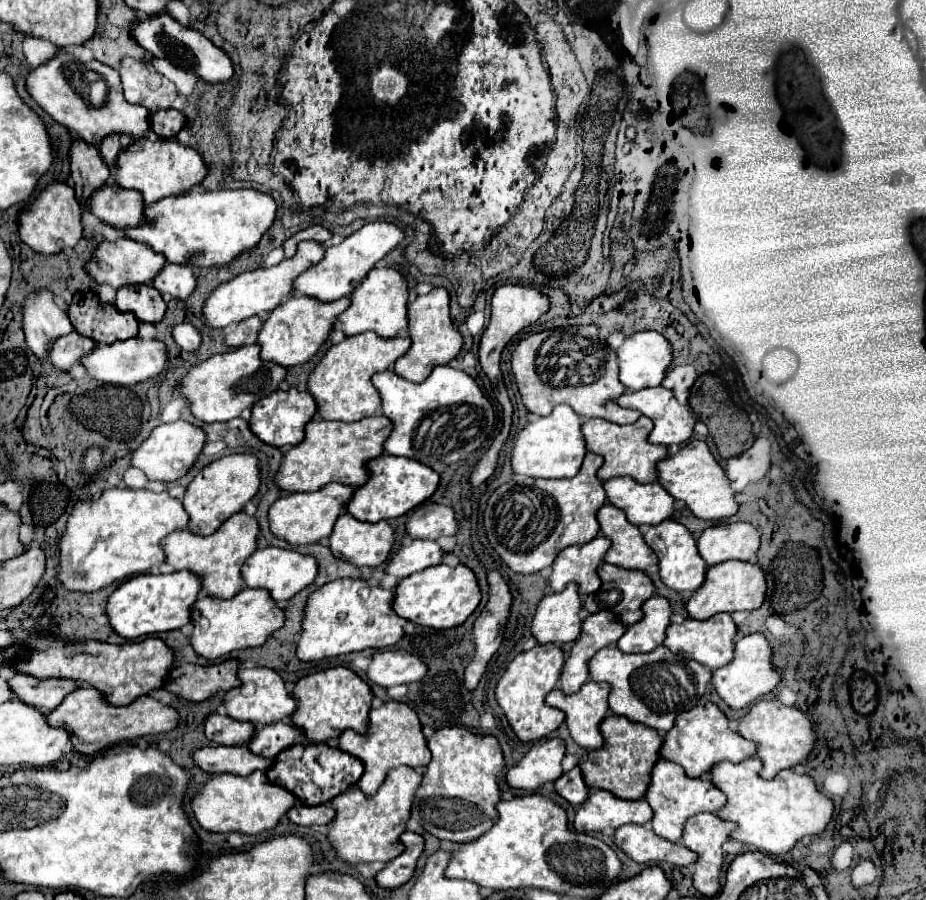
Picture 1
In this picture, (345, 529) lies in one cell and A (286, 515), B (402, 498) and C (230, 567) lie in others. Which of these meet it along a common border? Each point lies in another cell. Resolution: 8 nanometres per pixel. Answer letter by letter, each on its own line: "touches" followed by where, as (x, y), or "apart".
A: touches (335, 522)
B: touches (363, 520)
C: apart

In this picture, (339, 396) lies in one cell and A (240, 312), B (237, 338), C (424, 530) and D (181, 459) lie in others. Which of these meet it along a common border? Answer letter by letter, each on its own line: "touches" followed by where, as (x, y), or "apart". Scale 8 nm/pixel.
A: apart
B: apart
C: apart
D: apart

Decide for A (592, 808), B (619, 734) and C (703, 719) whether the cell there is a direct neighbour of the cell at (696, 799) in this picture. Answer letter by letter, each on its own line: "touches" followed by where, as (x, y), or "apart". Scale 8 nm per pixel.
A: touches (650, 808)
B: touches (651, 777)
C: touches (683, 768)

